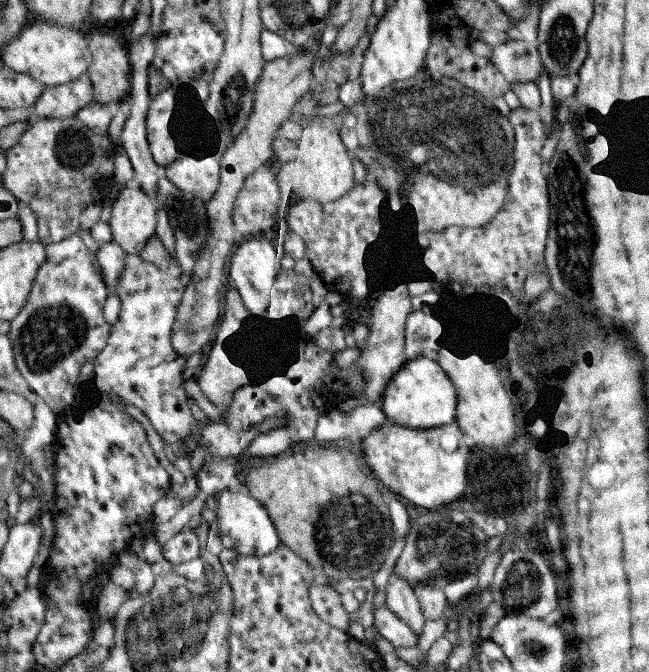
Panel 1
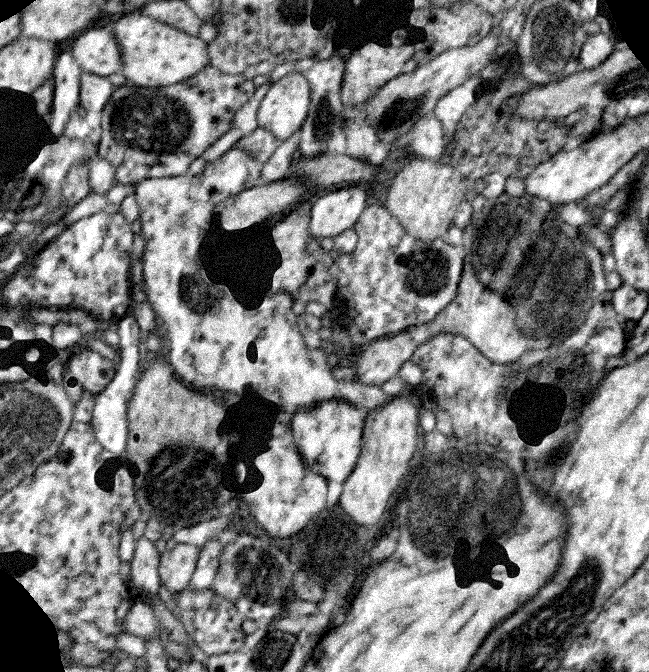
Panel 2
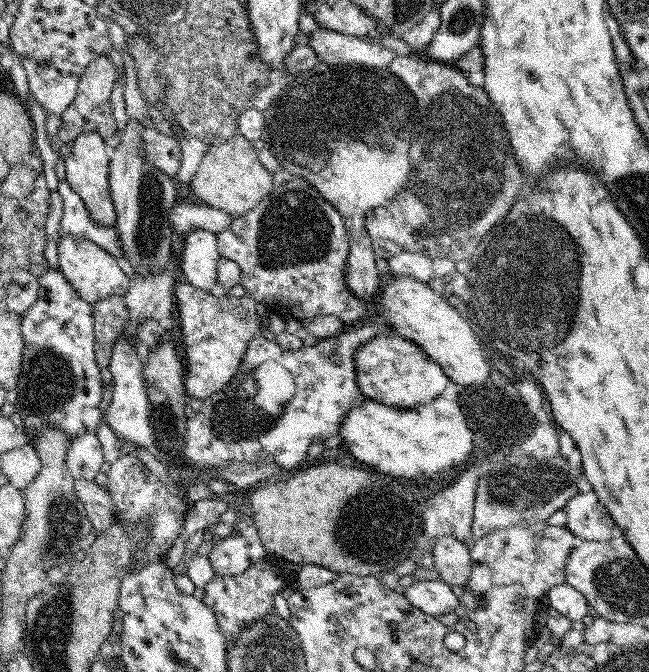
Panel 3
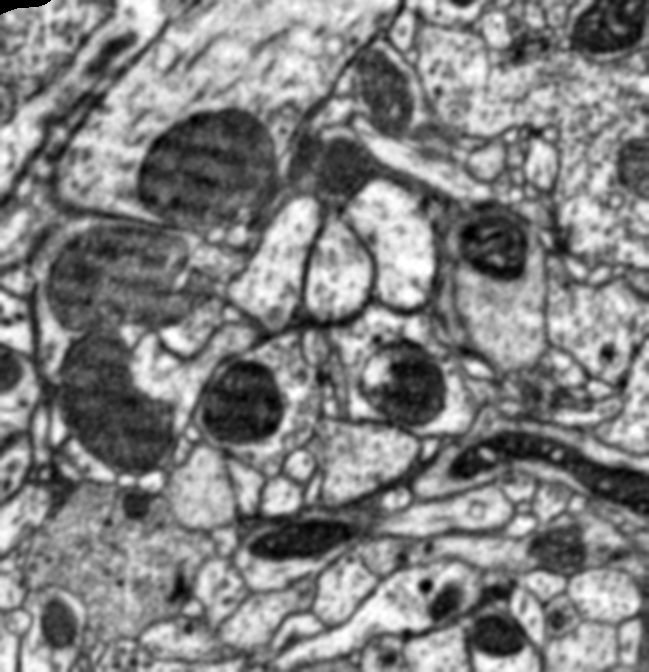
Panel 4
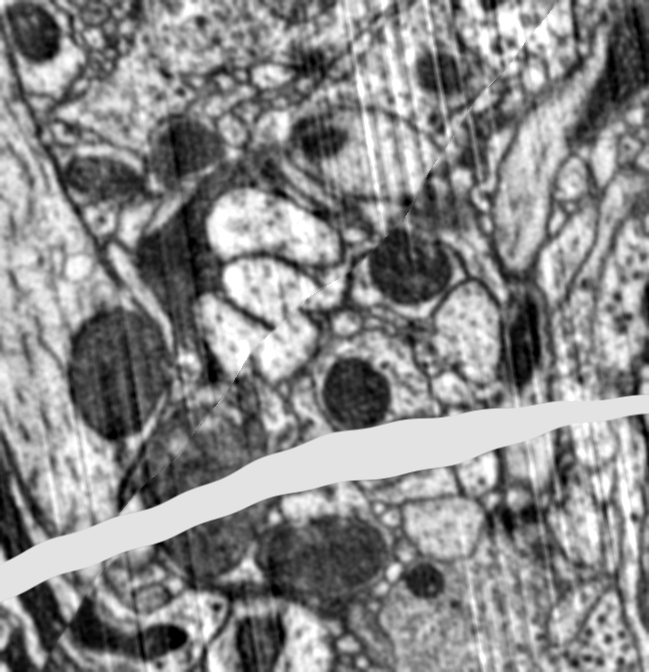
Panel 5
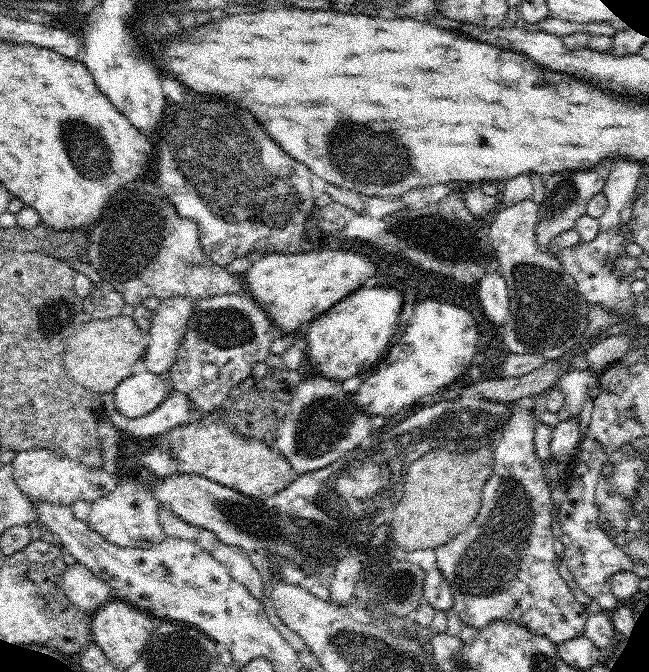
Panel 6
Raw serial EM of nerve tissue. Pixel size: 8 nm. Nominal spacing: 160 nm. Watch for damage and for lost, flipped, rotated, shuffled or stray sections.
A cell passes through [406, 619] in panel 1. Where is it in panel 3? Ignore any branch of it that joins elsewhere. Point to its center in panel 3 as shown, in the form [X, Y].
[452, 560]

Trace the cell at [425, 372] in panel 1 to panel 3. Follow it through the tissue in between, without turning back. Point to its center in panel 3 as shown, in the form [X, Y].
[393, 371]

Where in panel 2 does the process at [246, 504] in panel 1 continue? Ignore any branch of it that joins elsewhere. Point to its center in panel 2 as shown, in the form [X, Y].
[109, 421]

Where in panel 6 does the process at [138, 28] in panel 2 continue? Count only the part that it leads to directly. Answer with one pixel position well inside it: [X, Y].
[122, 632]

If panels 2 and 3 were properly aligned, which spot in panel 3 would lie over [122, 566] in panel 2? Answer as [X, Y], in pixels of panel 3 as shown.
[442, 619]

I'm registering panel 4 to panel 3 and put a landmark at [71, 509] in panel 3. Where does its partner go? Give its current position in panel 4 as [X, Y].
[571, 518]

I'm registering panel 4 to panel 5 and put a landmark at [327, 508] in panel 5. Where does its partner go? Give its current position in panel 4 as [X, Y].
[168, 394]

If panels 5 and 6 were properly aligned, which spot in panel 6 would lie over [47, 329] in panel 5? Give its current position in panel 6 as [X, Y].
[448, 103]

